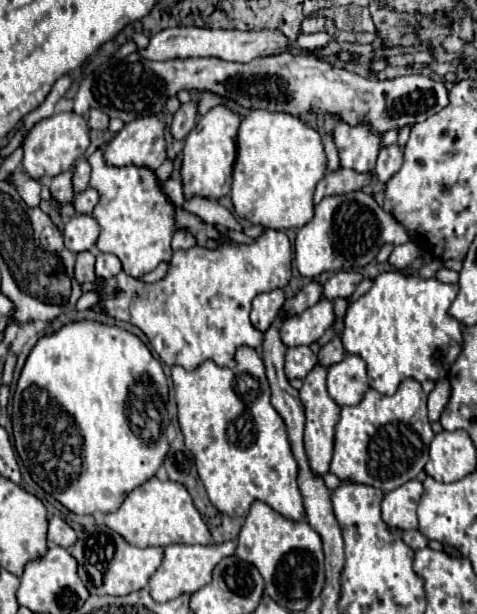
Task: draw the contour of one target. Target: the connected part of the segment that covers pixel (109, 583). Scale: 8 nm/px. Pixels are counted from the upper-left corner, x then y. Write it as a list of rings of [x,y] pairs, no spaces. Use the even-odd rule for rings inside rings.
[[[90,525],[82,531],[78,541],[68,549],[78,561],[78,575],[88,587],[90,595],[128,595],[140,591],[148,585],[150,575],[158,569],[162,561],[160,547],[134,547],[128,545],[116,531],[106,525]]]

